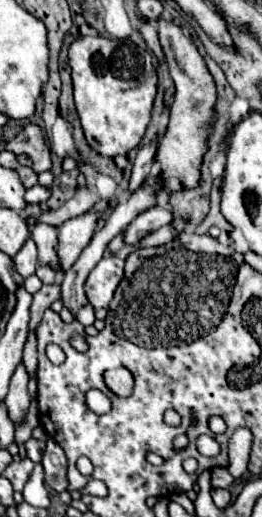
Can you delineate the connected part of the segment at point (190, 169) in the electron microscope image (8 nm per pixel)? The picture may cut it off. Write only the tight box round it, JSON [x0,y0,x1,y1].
[157,19,215,187]

